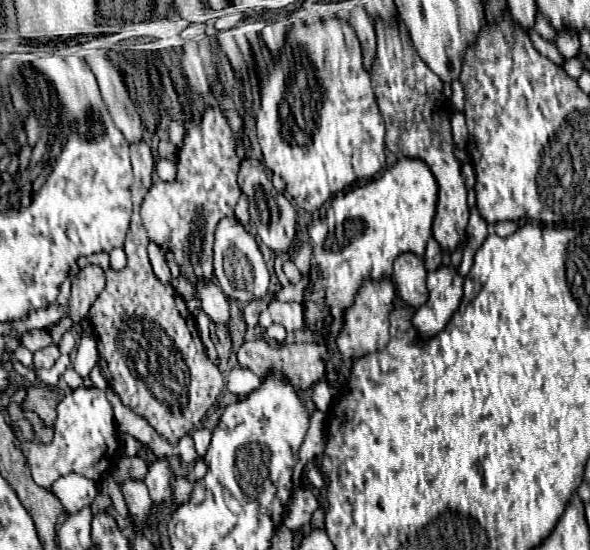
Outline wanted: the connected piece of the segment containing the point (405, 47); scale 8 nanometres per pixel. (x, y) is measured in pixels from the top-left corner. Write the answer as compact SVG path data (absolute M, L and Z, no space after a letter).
M378 18L376 36L378 56L370 72L374 94L386 122L386 148L406 158L420 158L432 170L438 182L438 208L432 224L432 234L442 248L452 252L466 240L466 224L470 214L466 204L462 164L454 156L454 138L450 128L450 118L454 114L454 106L450 102L452 88L418 58L402 18L390 22Z

